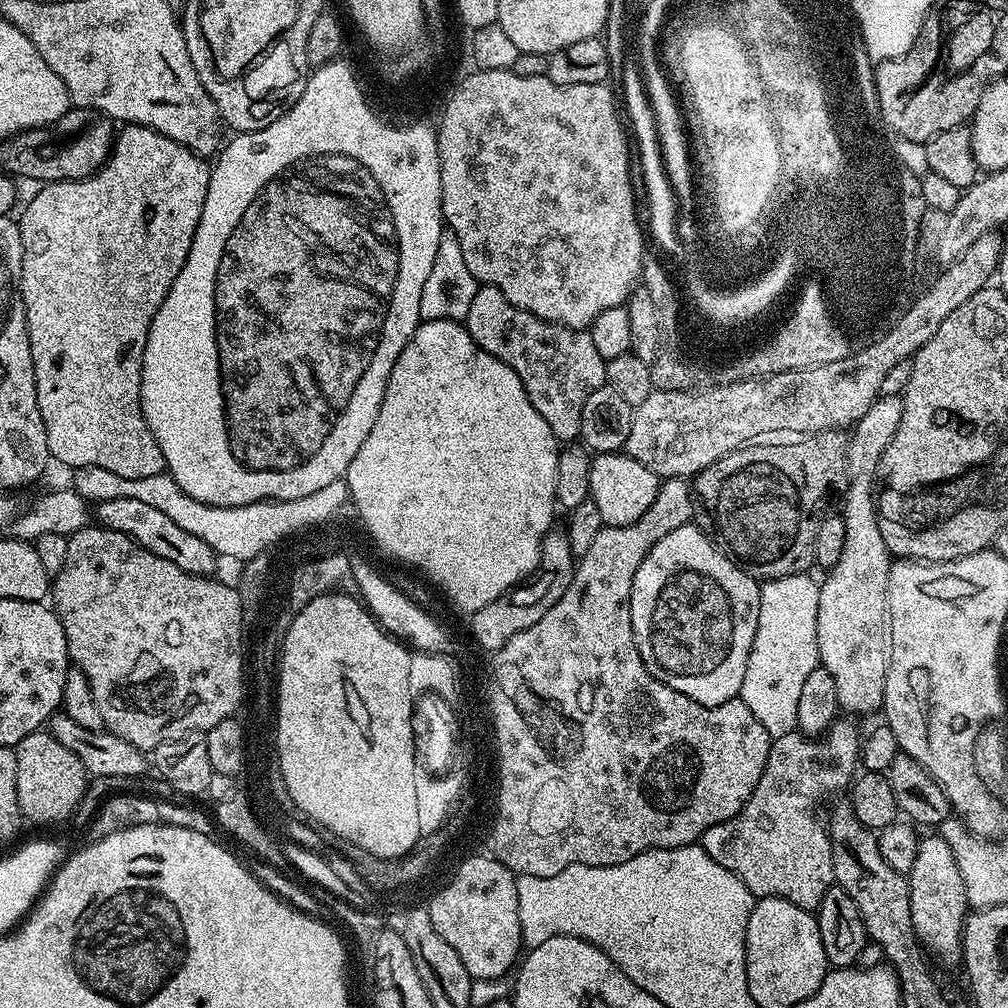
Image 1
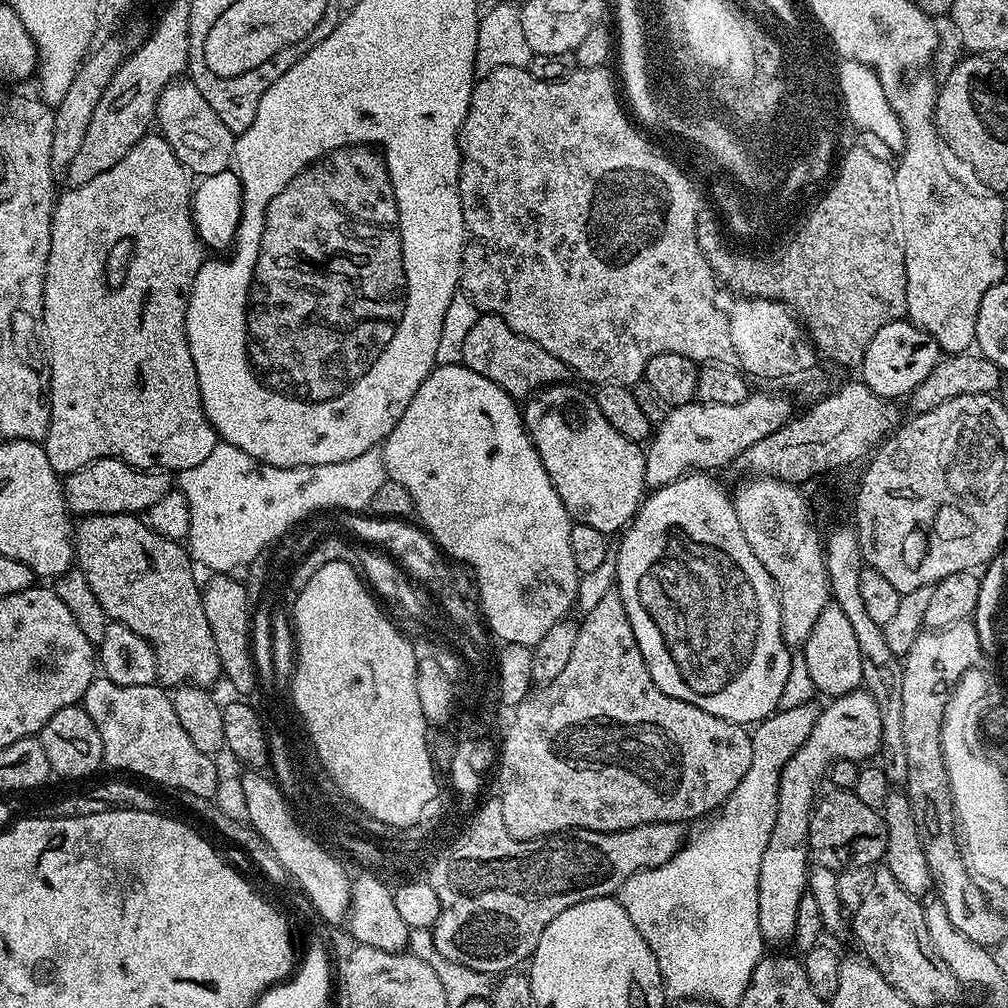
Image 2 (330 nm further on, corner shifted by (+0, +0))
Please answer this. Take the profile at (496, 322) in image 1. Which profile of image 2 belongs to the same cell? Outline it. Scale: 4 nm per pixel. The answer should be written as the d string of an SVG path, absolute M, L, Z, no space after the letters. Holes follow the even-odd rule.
M481 314L478 322L466 334L466 342L462 345L462 363L474 374L482 374L482 378L490 378L502 390L506 390L513 398L531 397L541 388L552 384L562 384L569 379L570 369L550 350L542 350L538 342L530 342L530 338L522 338L522 334L514 334L502 318Z

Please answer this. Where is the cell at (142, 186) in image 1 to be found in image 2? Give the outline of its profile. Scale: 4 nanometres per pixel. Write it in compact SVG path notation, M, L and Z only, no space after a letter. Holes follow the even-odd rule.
M149 134L142 137L137 144L126 154L126 158L122 158L122 162L114 162L114 166L110 166L110 170L106 170L106 174L98 174L98 178L90 178L90 182L86 182L77 188L68 188L64 193L59 193L58 199L55 201L52 209L52 233L50 234L50 254L46 262L46 274L44 275L44 322L42 325L42 339L46 349L46 371L48 374L48 390L50 393L50 426L48 432L42 441L46 450L46 458L50 458L50 466L54 466L54 470L58 474L67 474L77 472L80 468L85 468L88 464L93 464L96 460L121 460L124 464L129 464L135 468L143 468L145 470L167 470L172 474L179 474L190 470L194 466L198 466L198 462L203 462L210 454L210 450L214 450L214 446L218 442L218 437L214 426L206 418L204 407L202 406L202 398L198 390L198 374L194 370L194 358L190 358L190 346L186 338L186 310L188 309L188 299L190 298L190 290L194 286L194 278L198 274L198 270L203 266L206 259L206 248L201 243L200 236L196 233L195 222L192 220L192 195L193 189L190 187L189 173L183 164L174 154L174 150L166 143L163 136L159 134Z

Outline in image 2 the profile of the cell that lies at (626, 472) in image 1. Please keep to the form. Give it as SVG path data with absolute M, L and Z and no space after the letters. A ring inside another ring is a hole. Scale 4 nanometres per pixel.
M572 382L552 384L541 388L523 405L522 415L528 437L538 450L542 466L546 466L546 474L550 474L550 482L554 482L554 490L558 490L573 521L594 526L594 530L602 530L605 534L619 533L627 528L646 495L645 449L635 440L622 438L622 434L618 434L618 430L602 418L595 395L591 391L583 392L575 388Z

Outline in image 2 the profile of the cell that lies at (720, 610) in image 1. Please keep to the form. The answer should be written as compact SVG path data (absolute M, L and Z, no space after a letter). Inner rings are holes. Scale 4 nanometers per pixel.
M693 471L668 485L653 488L645 495L631 524L623 529L619 537L621 540L618 540L615 583L626 606L630 626L634 626L634 638L638 638L638 650L642 650L642 658L650 670L650 678L654 678L660 689L670 694L670 698L682 698L682 702L690 702L698 706L698 710L706 710L706 714L726 718L735 724L755 726L780 708L782 686L786 686L786 678L792 669L794 657L788 645L784 643L776 583L772 581L770 574L766 574L766 566L762 566L762 562L754 558L754 550L750 550L750 542L746 542L746 534L742 534L742 526L738 526L738 514L733 497L729 493L727 496L723 486L711 478L711 475L703 471Z

